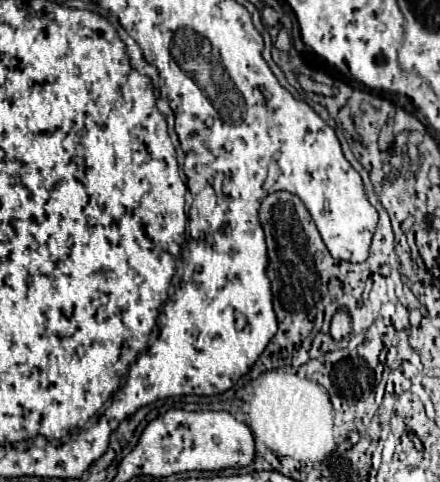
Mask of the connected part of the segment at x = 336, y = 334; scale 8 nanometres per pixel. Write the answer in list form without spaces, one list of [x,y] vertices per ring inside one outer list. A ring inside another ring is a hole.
[[[337,311],[333,321],[331,321],[331,337],[335,341],[341,341],[349,333],[351,333],[351,319],[349,319],[349,315],[345,311]]]

